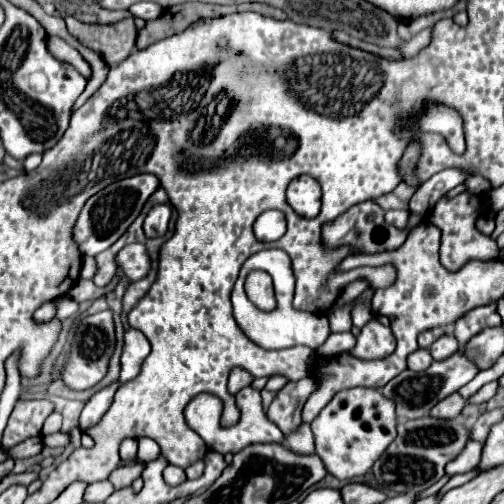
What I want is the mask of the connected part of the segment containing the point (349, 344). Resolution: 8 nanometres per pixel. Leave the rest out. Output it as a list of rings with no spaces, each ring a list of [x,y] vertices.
[[[338,332],[338,334],[330,334],[328,340],[316,350],[320,356],[338,356],[342,352],[348,352],[350,348],[354,348],[356,338],[352,336],[352,332]]]

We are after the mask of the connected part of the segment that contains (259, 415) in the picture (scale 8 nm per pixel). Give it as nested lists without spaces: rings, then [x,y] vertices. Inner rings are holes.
[[[251,386],[243,388],[236,394],[236,406],[240,410],[240,420],[234,426],[228,426],[228,428],[212,426],[212,428],[202,428],[202,432],[198,432],[202,436],[202,440],[206,442],[208,450],[216,450],[216,452],[226,454],[226,452],[238,452],[240,448],[246,448],[248,444],[258,444],[258,442],[278,442],[278,444],[282,444],[284,442],[284,434],[264,414],[260,390],[255,390]]]

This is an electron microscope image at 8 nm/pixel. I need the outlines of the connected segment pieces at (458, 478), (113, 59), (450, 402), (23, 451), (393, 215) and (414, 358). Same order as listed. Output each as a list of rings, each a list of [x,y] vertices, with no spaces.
[[[474,468],[472,470],[470,470],[467,473],[464,474],[458,474],[455,476],[452,476],[450,478],[450,480],[448,481],[448,483],[446,483],[441,489],[440,491],[438,491],[437,493],[437,500],[440,501],[440,499],[442,498],[442,496],[448,492],[449,490],[456,488],[458,486],[461,486],[462,484],[465,484],[466,482],[470,481],[471,479],[473,479],[474,477],[476,477],[479,474],[478,469]]]
[[[66,18],[66,26],[80,44],[98,52],[110,68],[120,64],[136,46],[138,28],[134,26],[134,18],[116,24],[84,24],[76,18]]]
[[[454,392],[454,394],[450,394],[450,396],[446,396],[444,400],[440,400],[434,408],[432,408],[432,416],[434,418],[456,418],[460,412],[462,412],[462,408],[464,408],[464,398],[458,394],[458,392]]]
[[[36,436],[36,438],[28,438],[28,440],[20,442],[18,446],[10,448],[10,450],[8,450],[8,456],[14,458],[14,460],[18,460],[18,458],[36,456],[36,454],[40,454],[40,452],[42,452],[42,442],[40,442],[40,436]]]
[[[388,210],[388,212],[384,214],[384,220],[386,220],[388,224],[396,226],[396,228],[404,228],[406,222],[408,222],[408,216],[410,216],[408,210]]]
[[[418,348],[416,352],[412,352],[408,356],[408,368],[414,370],[414,372],[422,372],[424,368],[428,368],[432,364],[432,356],[430,356],[430,350],[422,350]]]

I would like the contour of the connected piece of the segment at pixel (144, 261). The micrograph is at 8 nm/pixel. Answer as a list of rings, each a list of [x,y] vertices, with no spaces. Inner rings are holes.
[[[144,244],[124,246],[116,254],[116,266],[122,272],[134,272],[134,280],[144,278],[146,272],[150,270],[150,260],[148,260],[148,252],[146,252]]]

